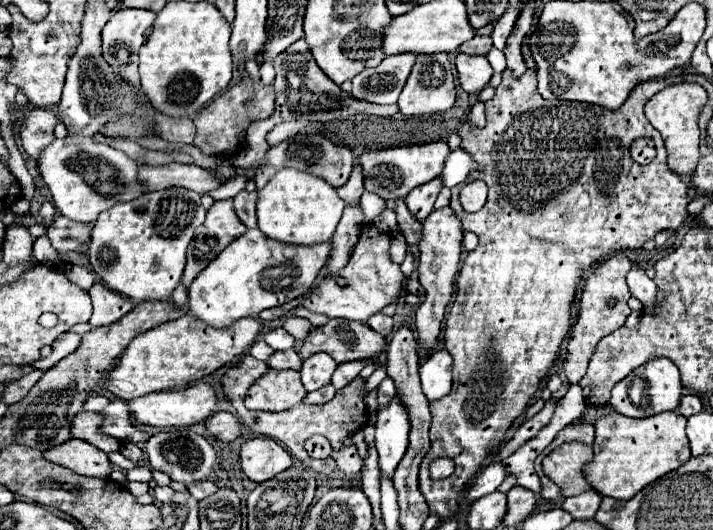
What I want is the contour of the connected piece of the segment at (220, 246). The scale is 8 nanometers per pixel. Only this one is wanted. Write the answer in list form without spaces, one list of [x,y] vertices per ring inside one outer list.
[[[217,200],[209,212],[205,222],[197,228],[195,238],[189,244],[187,266],[183,272],[183,284],[189,286],[193,278],[227,248],[235,238],[247,232],[247,226],[239,222],[233,210],[233,200]]]

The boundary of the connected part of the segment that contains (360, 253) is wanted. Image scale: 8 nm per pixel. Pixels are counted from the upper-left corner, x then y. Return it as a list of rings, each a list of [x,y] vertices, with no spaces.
[[[367,224],[361,230],[359,242],[347,262],[347,266],[341,270],[341,276],[347,280],[345,286],[339,286],[331,278],[323,278],[311,292],[311,298],[305,298],[301,304],[327,314],[329,318],[345,318],[345,320],[359,320],[367,322],[369,316],[375,312],[381,312],[389,304],[397,304],[401,298],[401,280],[403,272],[401,266],[391,260],[389,254],[391,238],[387,232],[381,232],[375,224]]]

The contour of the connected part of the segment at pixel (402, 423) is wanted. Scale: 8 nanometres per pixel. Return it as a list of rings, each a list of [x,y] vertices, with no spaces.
[[[395,394],[385,408],[377,412],[377,424],[375,424],[375,446],[379,452],[379,466],[385,476],[393,476],[393,470],[397,468],[399,460],[403,458],[403,452],[409,444],[409,412],[405,404]]]

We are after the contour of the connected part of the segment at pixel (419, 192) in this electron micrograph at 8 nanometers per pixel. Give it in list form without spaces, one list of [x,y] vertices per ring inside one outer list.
[[[437,176],[435,180],[431,180],[427,184],[421,184],[419,188],[415,188],[407,194],[407,198],[405,198],[407,208],[415,214],[417,220],[425,220],[431,214],[435,198],[437,198],[441,188],[443,188],[443,180]]]

